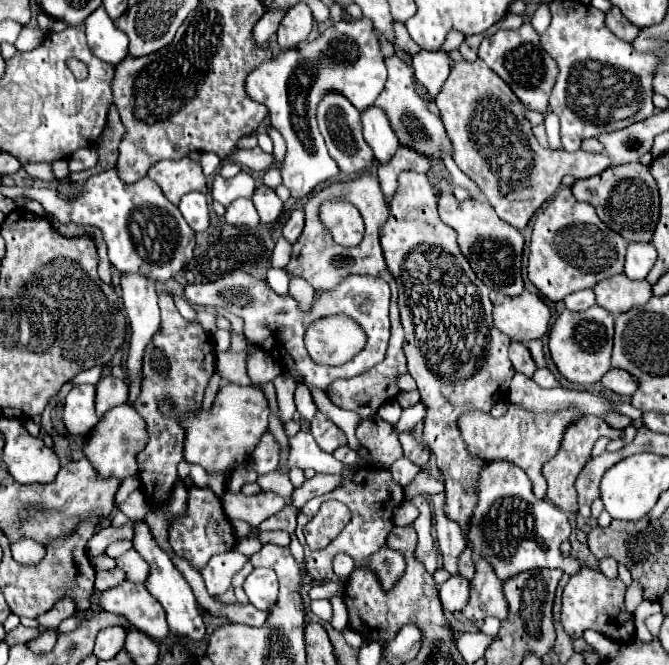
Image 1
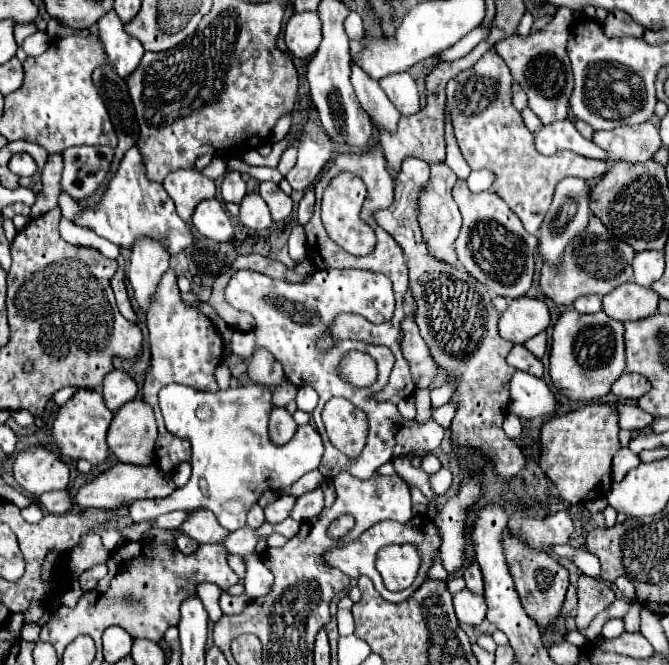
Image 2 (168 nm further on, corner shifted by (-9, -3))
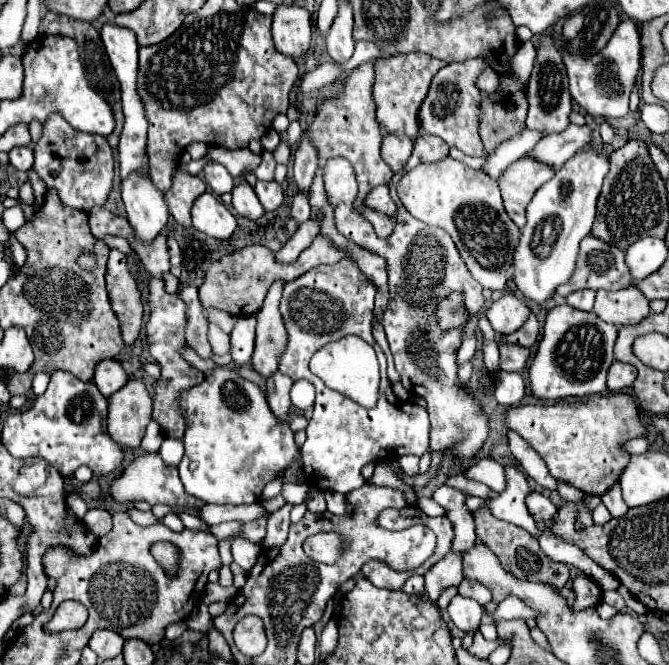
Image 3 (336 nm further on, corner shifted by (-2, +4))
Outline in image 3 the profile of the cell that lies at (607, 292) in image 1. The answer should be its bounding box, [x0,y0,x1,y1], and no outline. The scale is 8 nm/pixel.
[594,284,650,326]

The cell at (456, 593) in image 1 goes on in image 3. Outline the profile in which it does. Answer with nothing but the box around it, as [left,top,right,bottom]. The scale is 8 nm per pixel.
[448,596,484,632]

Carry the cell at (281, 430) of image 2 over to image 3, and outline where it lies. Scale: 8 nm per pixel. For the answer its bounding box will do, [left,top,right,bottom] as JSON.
[268,372,294,422]

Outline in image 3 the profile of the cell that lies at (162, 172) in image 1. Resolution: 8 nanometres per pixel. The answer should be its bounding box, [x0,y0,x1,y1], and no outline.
[166,172,206,228]

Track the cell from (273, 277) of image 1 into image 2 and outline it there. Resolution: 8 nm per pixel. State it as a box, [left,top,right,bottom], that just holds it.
[289,225,307,265]

